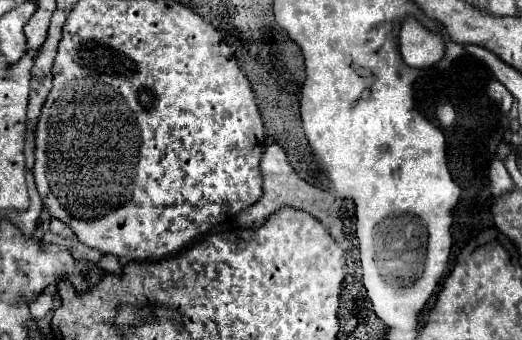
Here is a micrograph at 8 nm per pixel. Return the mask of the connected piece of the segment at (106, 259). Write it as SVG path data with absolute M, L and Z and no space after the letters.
M102 255L96 265L100 265L100 269L106 271L106 273L122 275L122 265L120 265L120 261L118 261L114 255Z

